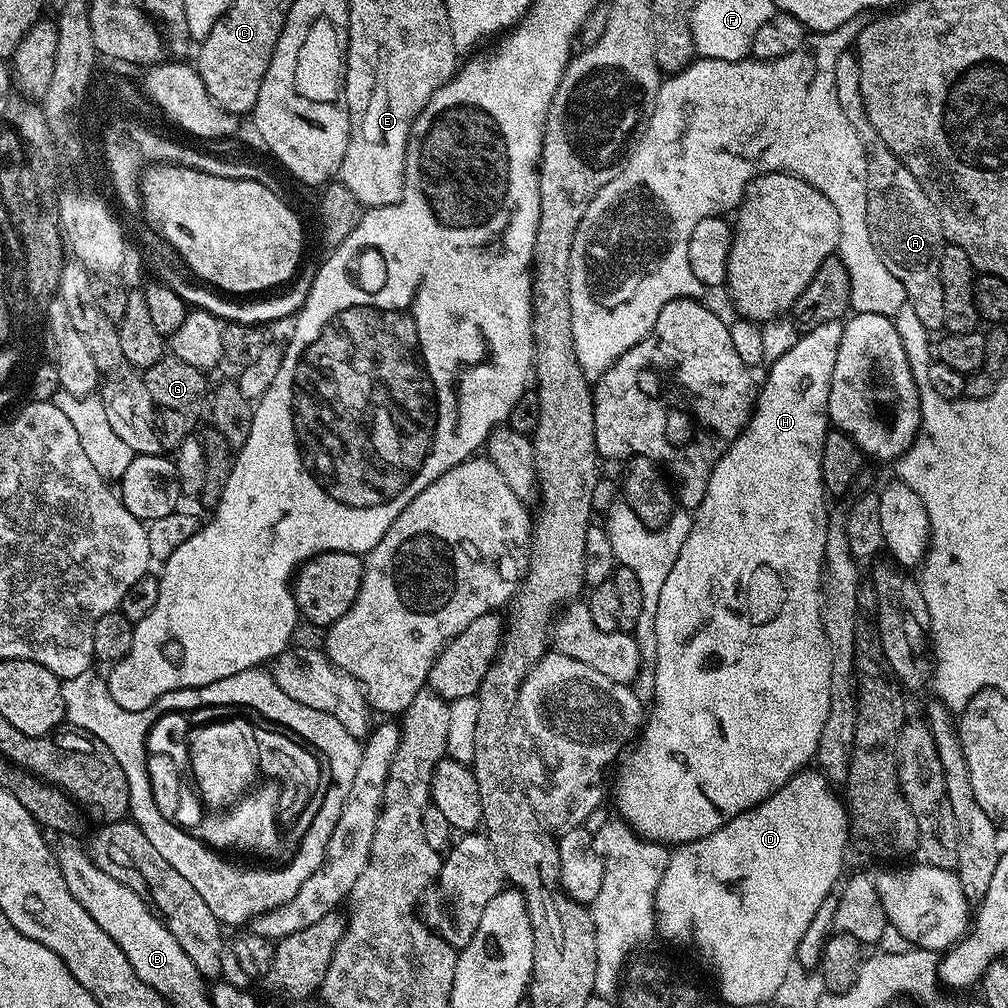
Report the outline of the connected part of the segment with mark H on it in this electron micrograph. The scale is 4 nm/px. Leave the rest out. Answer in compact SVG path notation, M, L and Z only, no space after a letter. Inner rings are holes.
M831 320L822 326L805 331L797 339L796 344L790 346L786 354L782 354L782 358L773 360L767 365L768 377L755 393L752 417L748 419L747 426L740 431L740 437L725 450L722 459L714 466L708 479L706 494L694 510L693 526L689 536L681 539L675 549L676 561L658 594L656 607L658 650L652 695L654 703L650 708L652 713L649 716L647 713L642 724L642 735L635 747L627 753L628 761L626 756L619 765L620 773L616 776L616 808L620 811L617 812L619 819L625 820L643 840L652 840L655 844L665 846L679 846L691 840L706 838L706 834L714 834L714 830L730 822L730 818L770 798L770 794L778 791L790 777L805 771L815 761L822 738L822 726L826 726L826 714L830 714L832 673L832 653L828 650L828 639L824 633L820 613L820 578L824 567L830 515L829 509L824 509L826 491L820 463L823 442L830 431L828 419L830 382L834 374L834 362L838 362L838 342L842 342L843 329L844 325L840 320Z

